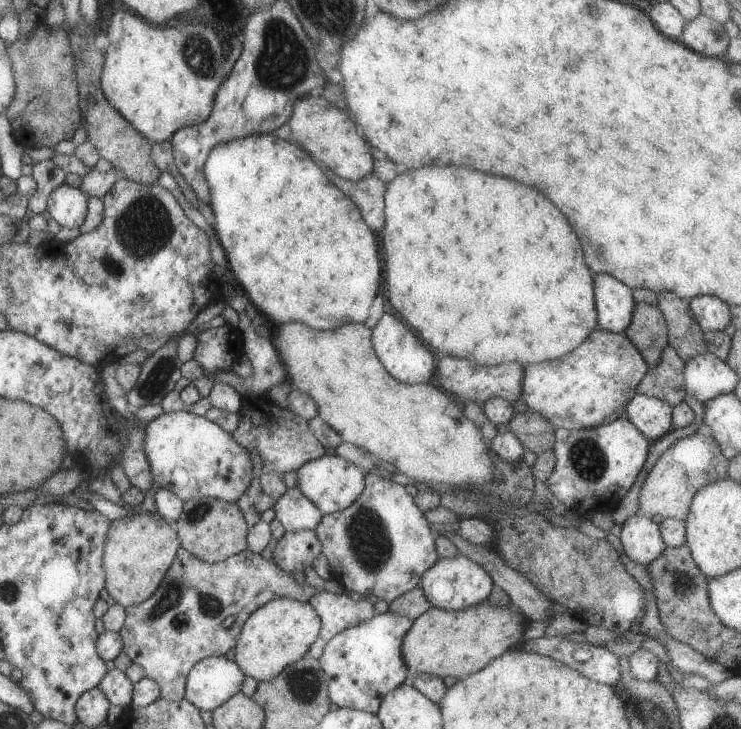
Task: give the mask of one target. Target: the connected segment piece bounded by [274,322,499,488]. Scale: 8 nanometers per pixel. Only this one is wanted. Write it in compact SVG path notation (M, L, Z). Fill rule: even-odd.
M290 322L290 324L282 323L280 328L277 328L276 348L280 348L280 356L285 369L287 370L288 376L288 387L301 390L306 394L309 394L316 403L319 415L322 420L331 426L341 437L343 442L352 443L365 451L368 451L377 459L385 460L390 462L398 468L400 474L406 474L415 482L423 482L424 484L430 486L436 484L444 484L453 488L458 486L462 488L464 485L476 485L486 486L486 484L499 479L497 473L494 470L492 459L489 454L490 445L486 440L485 436L480 432L480 429L471 421L468 417L462 413L462 410L456 406L456 401L446 392L438 390L436 386L432 386L431 383L418 383L416 386L408 385L406 386L403 382L396 380L386 369L385 366L380 362L380 359L376 356L372 342L373 330L369 328L366 323L350 324L346 326L341 326L337 329L328 330L316 330L313 328L308 328L300 322Z

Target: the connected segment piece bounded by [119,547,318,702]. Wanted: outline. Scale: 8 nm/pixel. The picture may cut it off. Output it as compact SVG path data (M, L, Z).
M180 547L164 580L148 600L125 608L124 626L119 630L124 643L124 654L145 670L145 676L159 686L161 698L181 701L186 694L187 676L192 667L203 658L221 657L237 645L242 627L250 615L276 597L288 597L303 603L317 590L307 582L297 584L291 574L284 572L272 559L265 559L250 549L217 563L207 563Z

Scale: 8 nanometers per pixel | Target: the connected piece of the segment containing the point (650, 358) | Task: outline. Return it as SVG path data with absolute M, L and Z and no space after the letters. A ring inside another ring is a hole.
M636 303L632 322L624 334L636 345L650 367L657 367L661 363L663 350L669 345L669 330L658 304Z

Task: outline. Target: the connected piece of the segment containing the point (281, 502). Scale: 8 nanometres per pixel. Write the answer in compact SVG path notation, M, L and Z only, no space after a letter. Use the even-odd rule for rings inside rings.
M298 487L288 489L275 502L273 509L284 529L292 532L315 529L324 514Z

